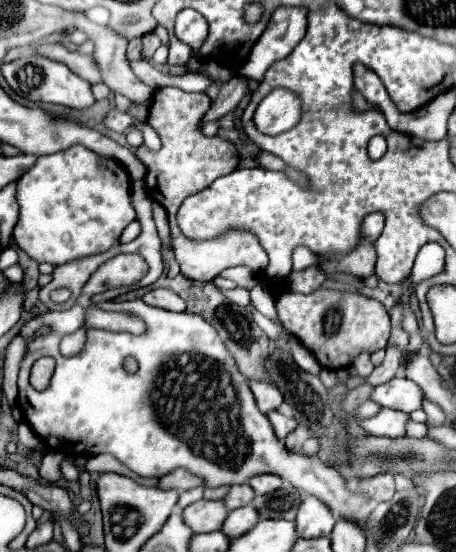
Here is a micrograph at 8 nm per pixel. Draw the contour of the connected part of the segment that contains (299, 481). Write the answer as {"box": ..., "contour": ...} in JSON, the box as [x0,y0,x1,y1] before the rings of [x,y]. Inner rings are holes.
{"box":[18,254,368,528],"contour":[[[139,254],[114,256],[92,274],[80,298],[70,310],[44,312],[44,314],[34,316],[22,326],[20,336],[30,338],[30,340],[28,340],[26,356],[20,362],[18,408],[24,420],[32,426],[32,430],[46,444],[46,448],[52,452],[62,452],[64,456],[74,456],[74,458],[78,456],[90,458],[94,454],[106,452],[118,458],[138,476],[146,476],[146,478],[160,478],[166,472],[184,468],[190,474],[202,478],[206,488],[218,488],[224,484],[230,484],[230,486],[246,484],[256,474],[276,474],[282,480],[288,480],[294,488],[304,490],[306,494],[324,502],[336,518],[342,518],[342,520],[348,520],[366,528],[368,516],[364,514],[364,506],[368,504],[368,500],[362,494],[352,492],[346,486],[346,480],[342,478],[342,474],[334,470],[330,464],[318,460],[316,456],[306,456],[296,450],[290,450],[276,438],[270,420],[256,406],[248,380],[238,372],[236,362],[226,350],[226,346],[222,344],[218,332],[214,332],[214,328],[206,320],[202,320],[202,316],[190,314],[190,312],[168,312],[162,308],[148,306],[142,300],[100,302],[96,306],[102,310],[128,312],[128,314],[140,316],[146,322],[146,332],[140,336],[134,336],[128,332],[108,332],[108,330],[88,328],[86,344],[78,356],[64,358],[60,354],[58,350],[60,338],[84,326],[86,310],[94,306],[90,302],[93,295],[110,290],[110,288],[130,286],[138,282],[140,278],[144,278],[146,272],[148,272],[148,266]],[[44,324],[48,324],[52,332],[46,336],[34,338],[34,332]],[[42,356],[52,356],[56,360],[56,368],[54,368],[50,386],[44,392],[38,392],[30,386],[28,378],[30,378],[32,364]],[[126,358],[134,358],[138,362],[136,374],[126,372],[124,368]]]}

